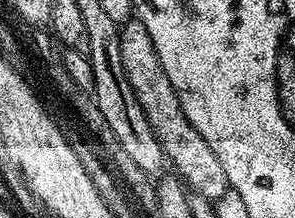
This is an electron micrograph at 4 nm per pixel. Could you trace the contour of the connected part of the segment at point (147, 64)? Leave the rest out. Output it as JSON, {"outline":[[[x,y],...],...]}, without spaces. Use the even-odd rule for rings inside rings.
{"outline":[[[132,17],[122,24],[119,32],[121,41],[121,65],[125,65],[125,77],[129,77],[129,85],[161,145],[166,160],[179,170],[178,176],[194,194],[212,201],[219,199],[229,190],[225,169],[221,169],[221,161],[209,149],[205,137],[189,125],[189,117],[181,109],[181,101],[177,101],[177,93],[165,77],[165,69],[161,65],[161,57],[157,57],[157,49],[153,49],[153,37],[149,37],[149,29],[138,19]]]}

